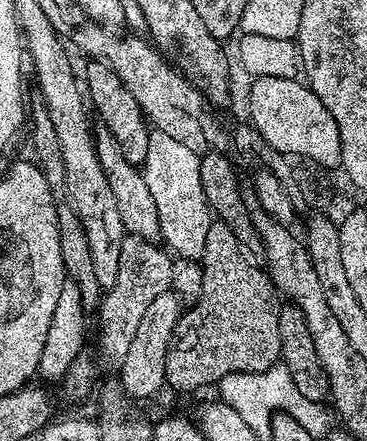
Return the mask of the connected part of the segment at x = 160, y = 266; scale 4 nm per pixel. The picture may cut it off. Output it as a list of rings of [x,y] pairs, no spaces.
[[[127,234],[126,240],[120,245],[120,273],[116,273],[116,285],[112,285],[103,294],[97,308],[98,314],[98,347],[106,351],[106,355],[114,361],[121,361],[128,353],[132,345],[132,337],[136,337],[136,329],[140,329],[140,320],[144,317],[144,312],[148,310],[148,305],[160,297],[160,293],[170,290],[170,278],[172,277],[172,267],[174,259],[171,252],[165,246],[149,239],[142,239],[138,235]]]

